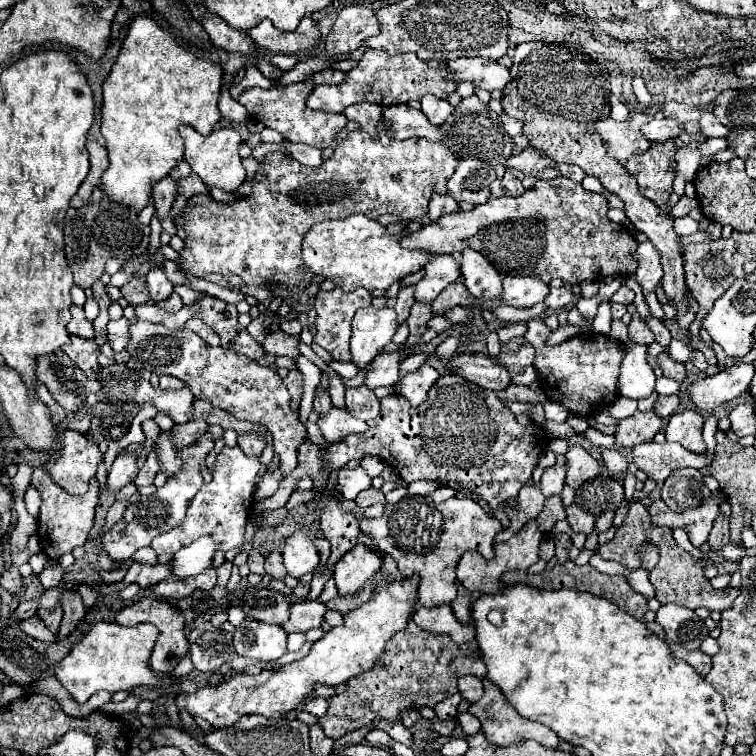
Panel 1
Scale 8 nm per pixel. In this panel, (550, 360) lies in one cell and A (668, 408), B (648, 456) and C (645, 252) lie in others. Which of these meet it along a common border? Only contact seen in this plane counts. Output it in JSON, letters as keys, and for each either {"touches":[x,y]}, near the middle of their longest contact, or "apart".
{"A":"apart","B":"apart","C":"apart"}

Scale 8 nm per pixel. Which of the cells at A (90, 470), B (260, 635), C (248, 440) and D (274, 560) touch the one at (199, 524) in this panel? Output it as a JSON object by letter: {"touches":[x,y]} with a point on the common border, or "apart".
{"A":"apart","B":"apart","C":{"touches":[245,453]},"D":"apart"}

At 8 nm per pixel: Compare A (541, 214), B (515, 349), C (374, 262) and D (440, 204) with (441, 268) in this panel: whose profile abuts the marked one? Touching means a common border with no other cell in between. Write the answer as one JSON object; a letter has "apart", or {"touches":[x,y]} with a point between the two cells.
{"A":{"touches":[444,254]},"B":"apart","C":{"touches":[428,262]},"D":"apart"}

